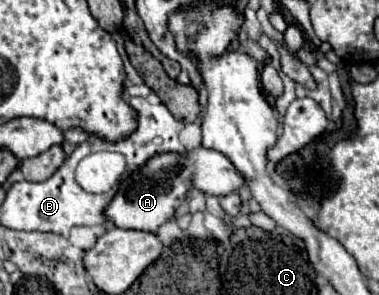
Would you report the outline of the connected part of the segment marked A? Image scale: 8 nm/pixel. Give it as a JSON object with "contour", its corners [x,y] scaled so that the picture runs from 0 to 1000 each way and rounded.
{"contour":[[[512,502],[491,522],[412,522],[406,536],[396,536],[396,549],[385,549],[385,563],[343,583],[317,617],[306,664],[280,698],[280,746],[311,773],[412,793],[427,759],[449,753],[464,732],[470,698],[491,685],[507,637],[533,658],[596,664],[607,651],[623,651],[633,631],[644,631],[644,603],[623,583],[612,549],[570,508]]]}

